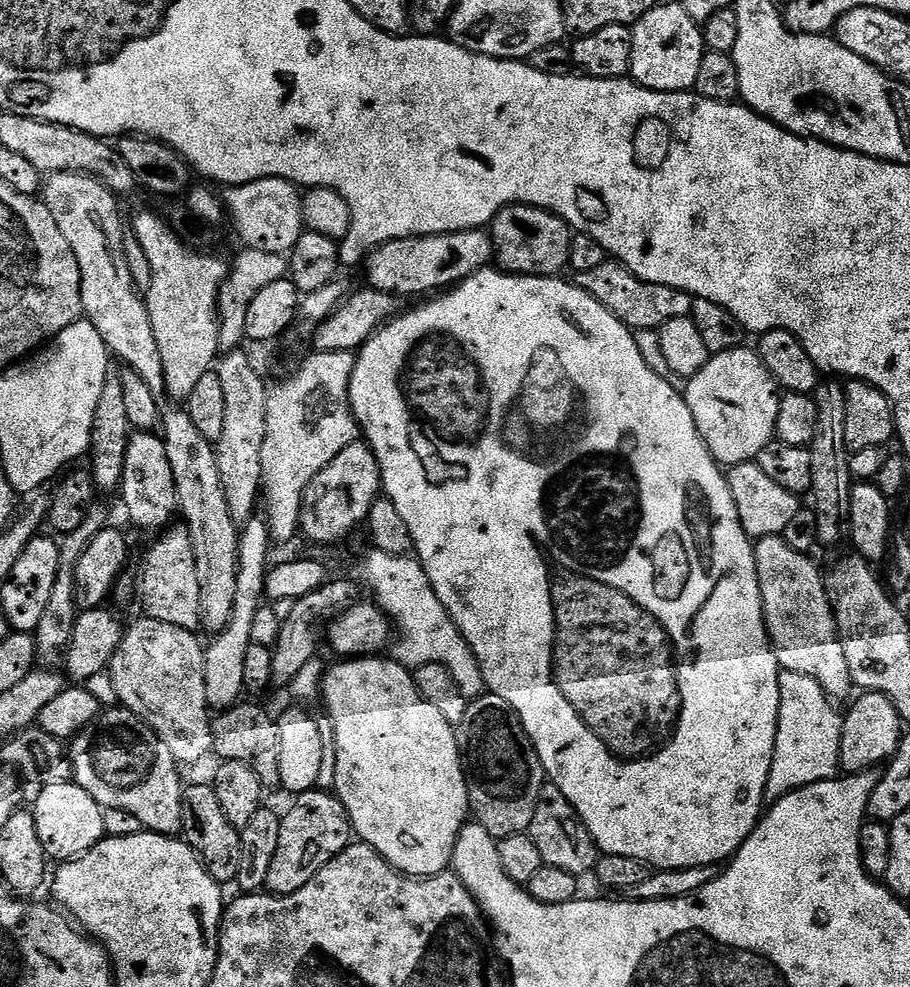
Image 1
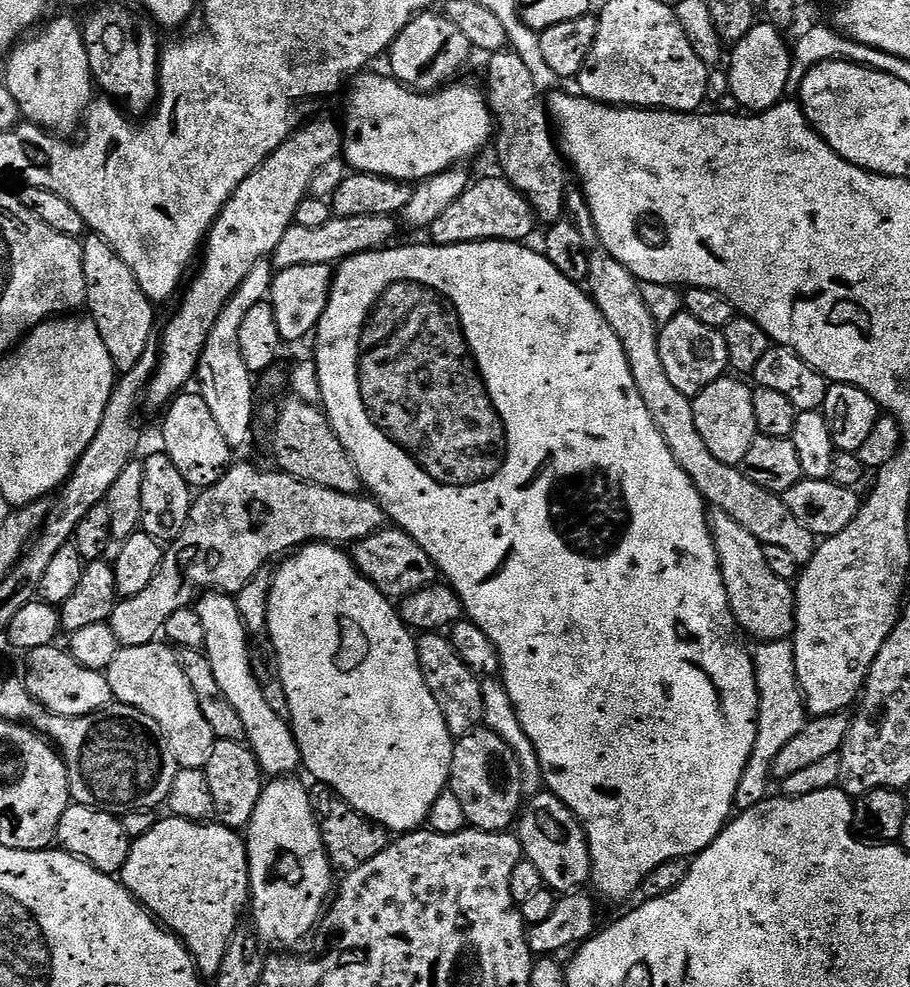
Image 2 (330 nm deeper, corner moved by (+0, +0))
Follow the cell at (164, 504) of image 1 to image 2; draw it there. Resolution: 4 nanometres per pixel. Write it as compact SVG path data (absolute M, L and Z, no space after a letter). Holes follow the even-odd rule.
M204 592L195 601L194 607L206 634L202 651L208 657L210 670L214 670L214 679L222 694L226 694L230 706L234 706L234 711L242 721L244 740L249 750L256 755L260 771L268 778L291 777L295 773L292 771L301 767L298 742L291 723L285 717L274 714L272 707L266 703L264 685L254 678L254 670L250 670L250 633L238 614L235 599L227 592Z

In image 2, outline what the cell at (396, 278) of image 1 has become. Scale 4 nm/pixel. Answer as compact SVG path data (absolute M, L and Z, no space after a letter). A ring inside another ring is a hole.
M495 175L488 176L477 184L476 181L469 183L468 189L432 223L431 243L454 246L490 240L527 241L532 227L537 227L538 224L531 206L528 205L528 199L510 181L504 179L503 175Z

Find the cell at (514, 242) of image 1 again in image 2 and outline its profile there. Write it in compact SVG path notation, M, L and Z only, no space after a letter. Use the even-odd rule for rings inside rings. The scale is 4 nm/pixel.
M493 52L487 60L486 95L488 108L494 117L494 148L496 144L499 171L528 199L528 205L541 225L556 224L566 212L570 168L554 139L554 128L545 101L538 86L534 86L530 70L516 52Z

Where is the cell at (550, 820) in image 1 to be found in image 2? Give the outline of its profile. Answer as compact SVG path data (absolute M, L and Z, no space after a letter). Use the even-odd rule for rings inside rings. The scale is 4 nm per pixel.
M541 790L523 805L518 817L518 835L524 851L523 859L534 862L538 874L542 874L545 885L553 892L575 892L591 881L592 859L584 827L553 792Z

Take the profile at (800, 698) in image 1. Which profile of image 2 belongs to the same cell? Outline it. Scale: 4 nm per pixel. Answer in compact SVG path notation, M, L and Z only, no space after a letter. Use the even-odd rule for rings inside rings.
M765 640L754 648L756 665L756 685L760 695L760 721L758 722L758 738L754 742L754 750L746 770L742 774L742 782L738 782L735 807L740 812L750 810L761 804L769 795L768 780L773 779L772 767L774 758L778 758L778 750L802 730L806 723L806 701L801 693L800 684L796 681L796 663L792 640Z

